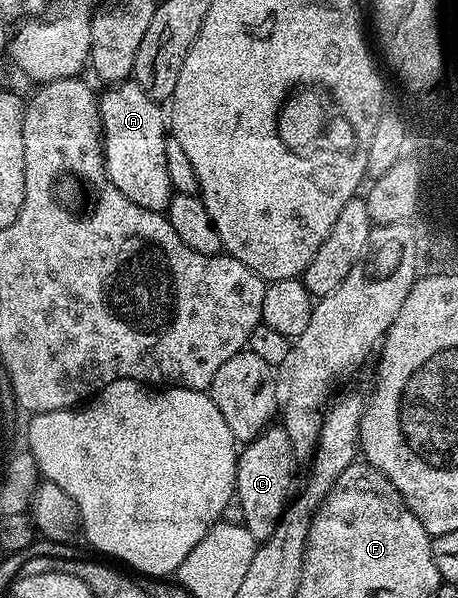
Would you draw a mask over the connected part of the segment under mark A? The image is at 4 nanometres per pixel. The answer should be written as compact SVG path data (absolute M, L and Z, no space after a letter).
M129 80L113 85L105 94L99 95L103 117L106 119L106 149L104 169L107 181L122 196L134 200L147 210L167 211L172 203L174 189L170 172L166 172L166 110L146 90Z

